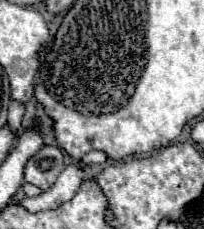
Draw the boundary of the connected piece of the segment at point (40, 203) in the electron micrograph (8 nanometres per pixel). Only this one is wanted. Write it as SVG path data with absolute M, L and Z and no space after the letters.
M69 164L57 178L57 182L53 184L53 188L49 188L47 192L43 192L37 198L25 198L19 204L25 206L29 212L41 212L41 210L51 210L61 206L63 202L71 200L79 186L83 184L83 168L77 164Z

